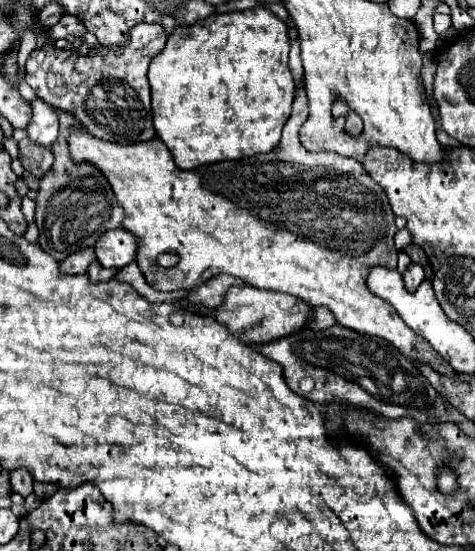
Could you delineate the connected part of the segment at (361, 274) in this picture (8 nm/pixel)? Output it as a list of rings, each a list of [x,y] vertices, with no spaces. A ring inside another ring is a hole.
[[[304,85],[296,89],[292,115],[286,121],[282,139],[274,151],[240,161],[202,165],[194,171],[178,169],[168,147],[160,139],[120,145],[94,139],[84,133],[70,135],[68,143],[74,161],[94,163],[110,181],[112,191],[126,213],[122,227],[138,237],[136,263],[156,291],[194,289],[218,273],[236,275],[252,287],[284,291],[296,299],[302,299],[310,307],[324,305],[332,311],[338,325],[350,327],[358,333],[382,337],[410,361],[430,365],[440,375],[456,377],[456,371],[430,347],[430,343],[406,327],[400,315],[366,287],[366,275],[370,275],[374,267],[396,269],[398,251],[394,247],[394,235],[398,229],[386,193],[382,187],[376,187],[374,179],[366,175],[366,169],[356,159],[342,157],[338,153],[306,151],[298,139],[302,115],[308,115]],[[166,251],[176,251],[180,255],[180,263],[176,267],[166,269],[158,265],[158,255]]]

